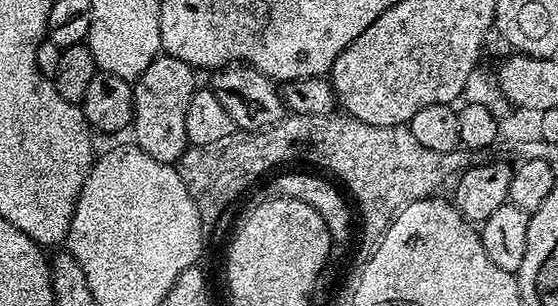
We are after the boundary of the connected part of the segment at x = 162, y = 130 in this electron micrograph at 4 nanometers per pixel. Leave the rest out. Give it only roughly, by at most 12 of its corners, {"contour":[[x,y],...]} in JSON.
{"contour":[[161,53],[132,83],[130,135],[154,161],[190,146],[198,90],[186,61]]}

